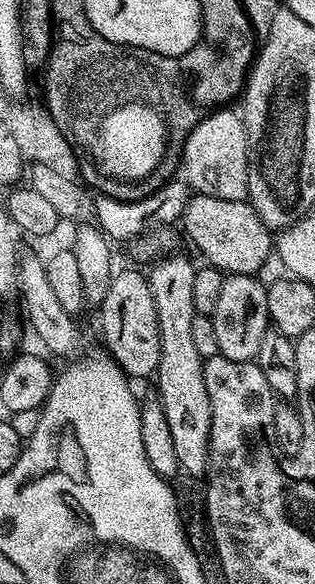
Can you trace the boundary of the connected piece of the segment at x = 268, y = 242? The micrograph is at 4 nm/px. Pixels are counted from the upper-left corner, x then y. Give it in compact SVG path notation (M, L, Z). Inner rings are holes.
M202 193L190 196L179 225L185 228L194 247L205 256L204 260L210 265L216 265L226 275L260 274L263 263L275 245L271 230L263 223L263 219L259 219L248 200L215 199Z

